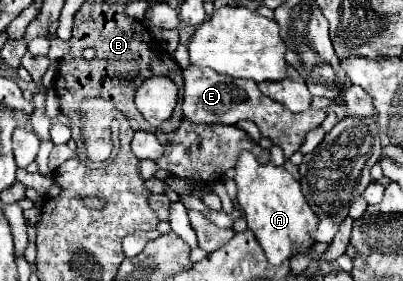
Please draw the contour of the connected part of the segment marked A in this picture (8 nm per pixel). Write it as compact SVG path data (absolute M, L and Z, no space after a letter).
M240 151L234 169L234 181L238 185L238 205L248 219L248 229L254 231L268 261L272 265L280 265L294 253L310 247L310 233L318 227L318 217L308 207L300 183L284 167L278 167L270 161L258 163L250 151Z

